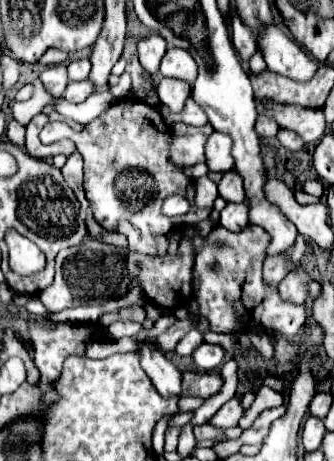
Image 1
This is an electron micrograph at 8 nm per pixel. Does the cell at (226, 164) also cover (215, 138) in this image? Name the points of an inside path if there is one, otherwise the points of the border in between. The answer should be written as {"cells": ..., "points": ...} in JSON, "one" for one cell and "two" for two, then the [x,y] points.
{"cells":"one","points":[[222,145]]}

